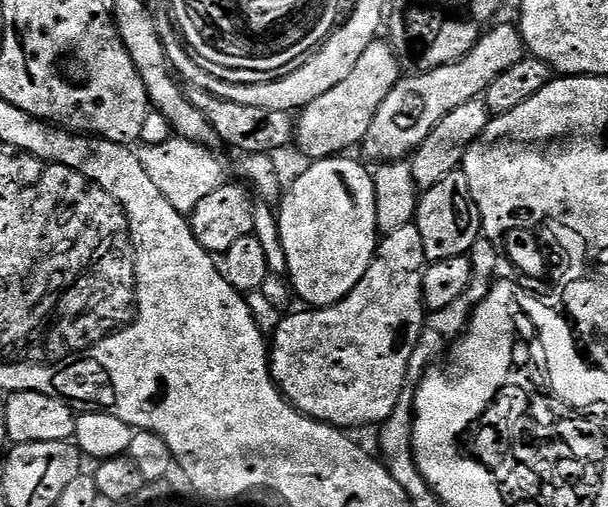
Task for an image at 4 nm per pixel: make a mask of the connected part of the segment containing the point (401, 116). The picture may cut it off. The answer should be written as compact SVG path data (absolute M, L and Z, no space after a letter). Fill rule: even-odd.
M515 23L499 24L489 27L475 48L453 64L429 72L408 74L399 80L394 90L386 94L382 106L378 106L374 122L370 122L370 130L364 135L362 151L375 162L411 157L430 130L434 130L434 126L438 126L440 119L450 114L450 110L458 110L458 106L483 97L494 78L524 59L526 49L519 27Z

